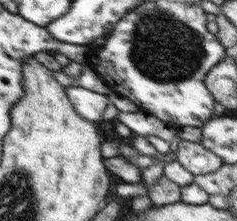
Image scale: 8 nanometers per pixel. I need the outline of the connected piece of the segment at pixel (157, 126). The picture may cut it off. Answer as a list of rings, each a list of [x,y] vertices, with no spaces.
[[[118,110],[116,117],[122,124],[126,124],[132,133],[140,134],[140,136],[152,134],[152,136],[158,136],[171,143],[177,135],[177,129],[162,122],[158,117],[140,110],[132,113]]]

